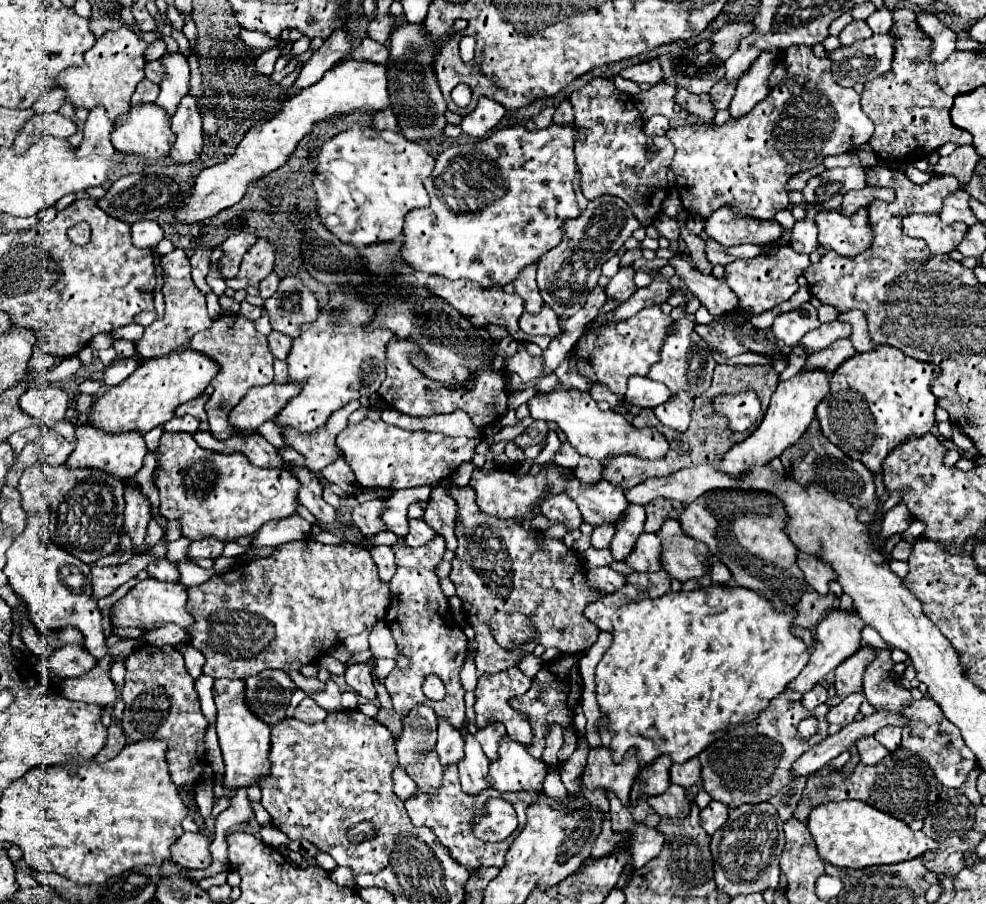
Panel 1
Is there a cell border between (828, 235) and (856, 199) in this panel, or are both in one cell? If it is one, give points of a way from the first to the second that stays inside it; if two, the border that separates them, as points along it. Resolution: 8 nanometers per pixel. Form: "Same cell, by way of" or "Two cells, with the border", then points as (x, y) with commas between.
Two cells, with the border (838, 210), (841, 214), (843, 214), (843, 216), (850, 218), (853, 217), (861, 208), (866, 207)

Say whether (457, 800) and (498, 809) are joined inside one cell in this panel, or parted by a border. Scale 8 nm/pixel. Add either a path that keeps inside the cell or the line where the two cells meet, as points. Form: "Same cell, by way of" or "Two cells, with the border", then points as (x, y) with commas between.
Two cells, with the border (495, 798), (491, 798), (486, 803), (486, 816), (476, 815), (476, 817), (474, 817), (472, 821), (472, 832)

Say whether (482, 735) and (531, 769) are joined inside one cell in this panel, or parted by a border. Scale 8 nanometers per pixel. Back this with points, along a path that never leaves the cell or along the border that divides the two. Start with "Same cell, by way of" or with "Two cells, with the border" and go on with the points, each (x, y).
Two cells, with the border (490, 763), (496, 762), (498, 760), (498, 749), (500, 749), (501, 740), (503, 738), (508, 737)

